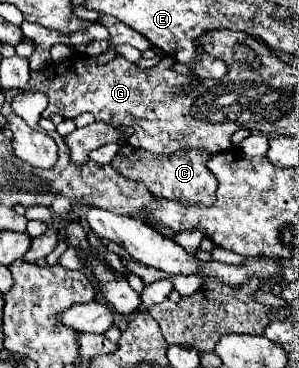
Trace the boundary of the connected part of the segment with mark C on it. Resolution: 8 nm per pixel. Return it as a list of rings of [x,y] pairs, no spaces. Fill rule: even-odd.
[[[123,143],[111,165],[115,171],[125,175],[127,179],[141,181],[147,185],[147,189],[153,195],[163,195],[167,199],[175,199],[181,203],[203,203],[211,205],[215,201],[215,189],[217,189],[217,179],[211,175],[211,171],[205,167],[207,163],[207,151],[199,149],[187,149],[187,151],[177,151],[171,155],[155,155],[151,151],[143,151],[139,147],[131,147],[129,143]]]

